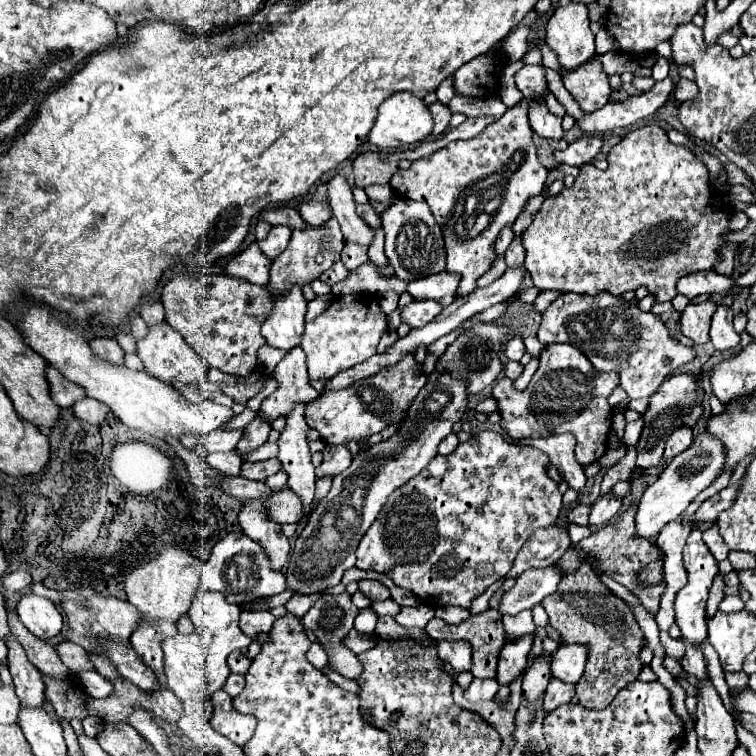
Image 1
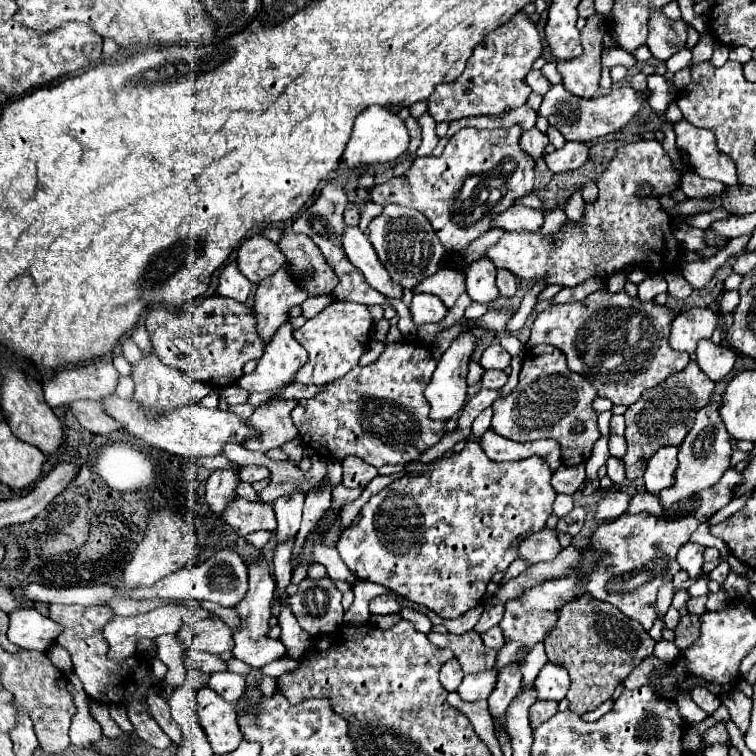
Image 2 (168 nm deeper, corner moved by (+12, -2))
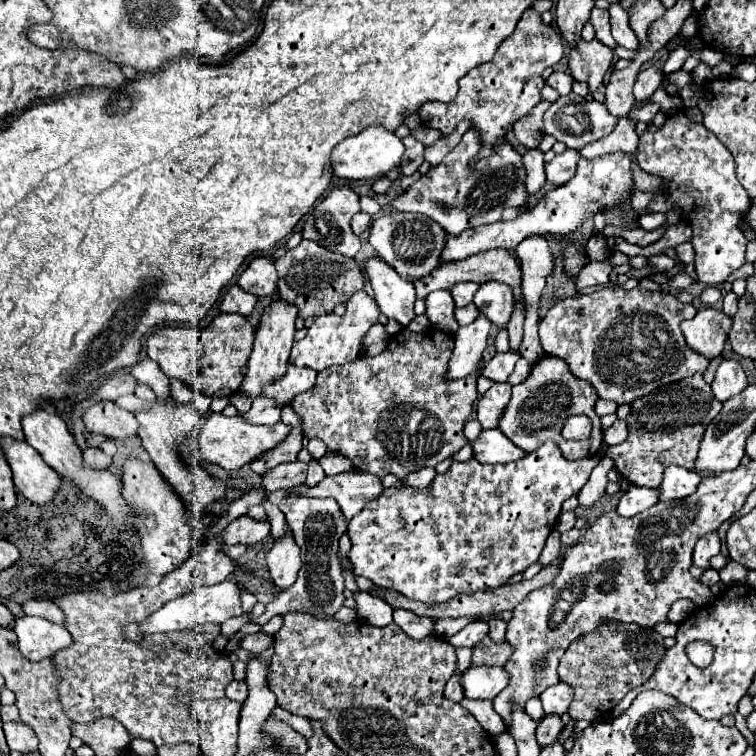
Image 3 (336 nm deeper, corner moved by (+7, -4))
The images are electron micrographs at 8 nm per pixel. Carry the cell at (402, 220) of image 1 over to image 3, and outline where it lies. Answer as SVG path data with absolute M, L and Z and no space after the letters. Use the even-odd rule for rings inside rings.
M389 213L377 217L371 225L369 243L379 253L379 257L389 263L401 277L415 281L429 275L433 269L441 265L441 247L443 247L443 227L429 219L427 215L411 215L411 213Z

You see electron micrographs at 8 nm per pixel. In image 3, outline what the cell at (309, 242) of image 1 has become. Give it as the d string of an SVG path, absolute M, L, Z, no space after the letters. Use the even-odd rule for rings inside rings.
M275 301L271 303L271 307L265 311L261 325L255 333L255 343L253 343L253 351L251 357L247 361L247 371L245 371L245 379L239 387L239 391L243 391L247 397L255 399L263 395L263 387L277 381L279 377L285 375L287 371L287 361L289 361L289 351L293 345L293 333L295 333L295 317L297 317L297 309L289 307L287 303Z

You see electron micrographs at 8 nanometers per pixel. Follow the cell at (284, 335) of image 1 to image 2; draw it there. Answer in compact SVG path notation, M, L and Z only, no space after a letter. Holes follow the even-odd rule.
M286 321L266 343L256 371L242 375L238 385L246 391L274 391L280 385L292 383L296 369L300 369L304 361L306 349L294 339L294 329L290 321Z

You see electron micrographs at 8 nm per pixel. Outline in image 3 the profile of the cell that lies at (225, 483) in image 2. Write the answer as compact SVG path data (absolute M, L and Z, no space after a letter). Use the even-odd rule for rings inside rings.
M221 535L199 545L199 555L187 559L191 565L177 567L155 587L135 587L113 597L105 597L99 591L85 591L55 599L67 617L65 627L73 635L73 645L53 657L59 679L59 703L63 707L65 697L67 707L63 707L63 711L73 723L91 723L99 717L113 717L127 729L131 739L141 737L155 747L177 743L193 743L199 747L197 721L177 697L187 693L199 700L225 697L225 687L233 681L233 671L227 655L213 647L215 637L221 633L221 625L205 623L171 635L143 635L141 643L129 641L123 635L123 627L131 621L143 623L167 601L189 593L199 585L209 587L225 581L233 573L233 561L221 553L221 547ZM213 565L223 565L223 571L227 573L213 573Z

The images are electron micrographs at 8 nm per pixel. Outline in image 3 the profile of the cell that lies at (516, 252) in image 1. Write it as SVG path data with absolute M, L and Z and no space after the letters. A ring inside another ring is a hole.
M519 303L515 305L513 319L511 319L509 325L507 325L507 333L509 333L511 351L513 351L513 353L519 353L519 347L521 347L521 341L523 341L523 313L521 313Z

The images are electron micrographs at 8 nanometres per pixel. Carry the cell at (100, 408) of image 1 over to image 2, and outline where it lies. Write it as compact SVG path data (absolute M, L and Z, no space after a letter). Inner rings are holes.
M74 401L70 403L70 411L90 433L108 435L120 429L120 423L116 423L98 401Z

